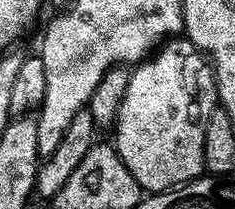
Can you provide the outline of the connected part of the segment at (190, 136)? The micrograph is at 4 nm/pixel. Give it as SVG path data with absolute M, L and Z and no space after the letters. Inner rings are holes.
M174 36L163 42L157 53L129 71L127 91L119 106L117 121L112 126L112 142L143 191L173 190L183 182L203 177L206 114L202 110L202 61L203 55L189 38Z

